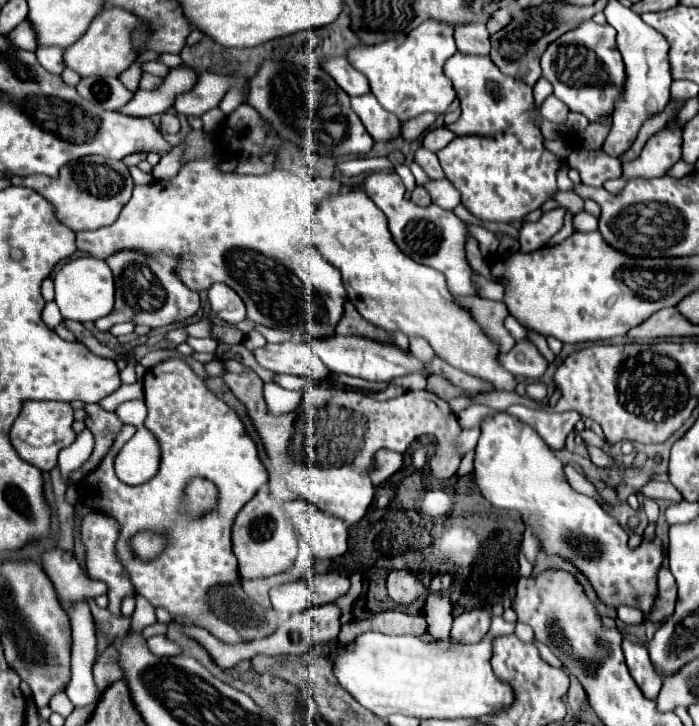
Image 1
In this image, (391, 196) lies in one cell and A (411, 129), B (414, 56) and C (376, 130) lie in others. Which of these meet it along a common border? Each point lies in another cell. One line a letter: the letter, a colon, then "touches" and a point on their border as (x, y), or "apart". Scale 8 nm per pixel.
A: apart
B: apart
C: apart

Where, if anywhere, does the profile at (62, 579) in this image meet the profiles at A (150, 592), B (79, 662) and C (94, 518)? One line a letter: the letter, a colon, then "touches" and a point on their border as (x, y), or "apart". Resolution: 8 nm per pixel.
A: apart
B: touches (75, 603)
C: touches (98, 580)

